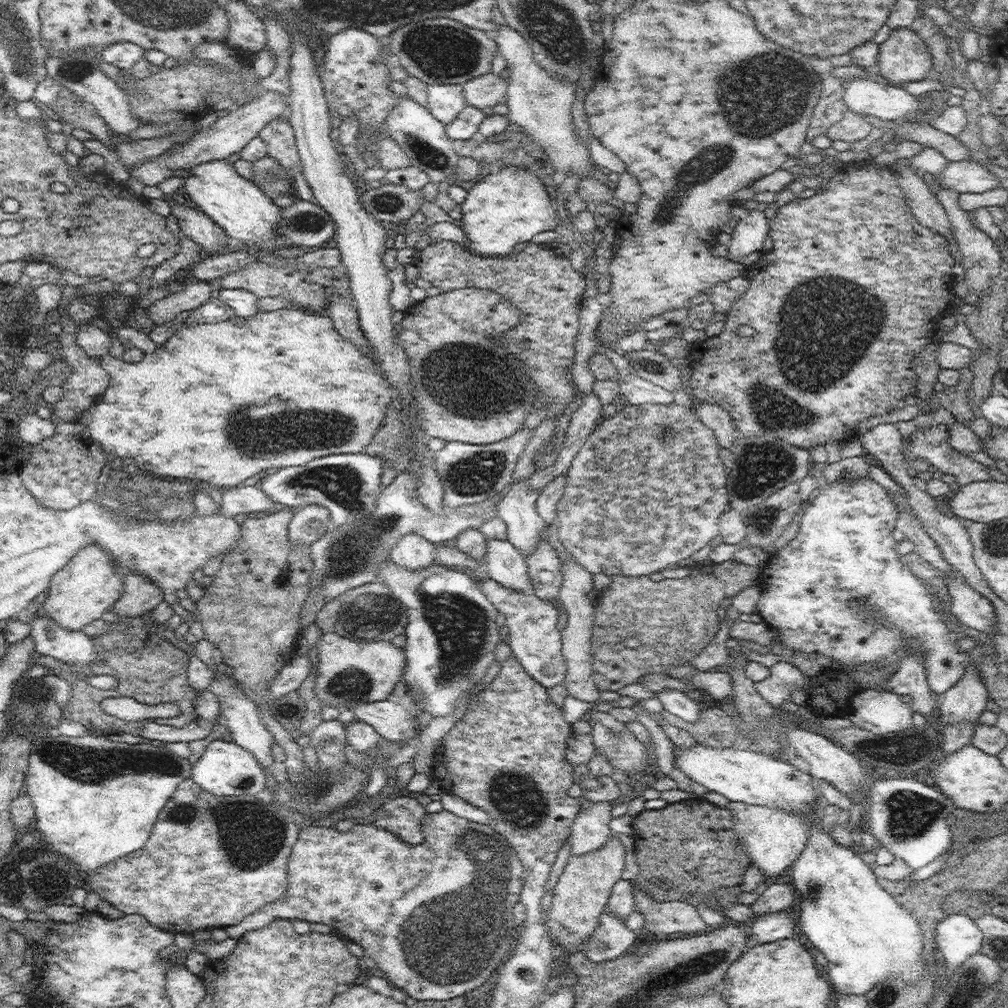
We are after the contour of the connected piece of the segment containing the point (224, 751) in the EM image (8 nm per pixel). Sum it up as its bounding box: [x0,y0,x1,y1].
[191,739,266,796]

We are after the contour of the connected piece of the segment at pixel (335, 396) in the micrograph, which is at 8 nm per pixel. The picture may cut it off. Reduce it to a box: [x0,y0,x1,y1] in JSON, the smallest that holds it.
[74,306,395,489]

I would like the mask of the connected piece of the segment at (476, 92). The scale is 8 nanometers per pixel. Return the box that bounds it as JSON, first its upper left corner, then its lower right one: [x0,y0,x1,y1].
[463,71,507,108]

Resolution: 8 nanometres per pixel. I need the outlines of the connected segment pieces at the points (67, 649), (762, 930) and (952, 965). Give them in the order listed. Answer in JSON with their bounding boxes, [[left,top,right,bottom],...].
[[31,615,94,665],[748,911,795,945],[935,914,983,970]]

